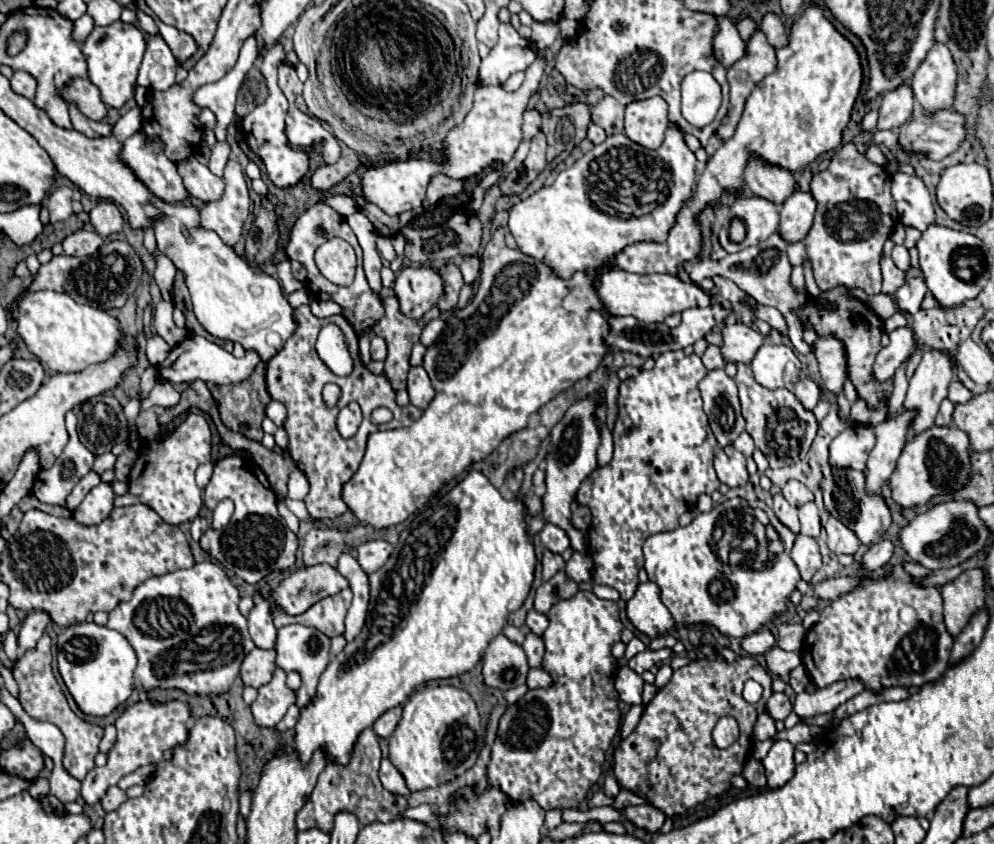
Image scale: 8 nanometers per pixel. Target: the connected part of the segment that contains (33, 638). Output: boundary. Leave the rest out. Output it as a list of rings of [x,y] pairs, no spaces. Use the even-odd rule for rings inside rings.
[[[32,612],[32,614],[28,614],[26,620],[22,622],[22,630],[20,630],[20,636],[18,636],[20,650],[34,648],[38,638],[44,634],[48,622],[50,622],[48,612]]]

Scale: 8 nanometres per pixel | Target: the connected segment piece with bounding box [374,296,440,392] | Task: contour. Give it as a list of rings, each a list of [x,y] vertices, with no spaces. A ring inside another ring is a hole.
[[[394,296],[384,298],[384,316],[382,320],[374,326],[374,334],[386,340],[388,346],[388,356],[384,360],[384,376],[388,376],[388,382],[392,384],[392,388],[398,390],[406,390],[406,374],[410,370],[410,352],[412,346],[420,340],[420,332],[422,328],[440,316],[440,310],[434,306],[430,312],[424,314],[424,318],[420,320],[412,320],[406,318],[400,308],[398,308],[398,300]]]

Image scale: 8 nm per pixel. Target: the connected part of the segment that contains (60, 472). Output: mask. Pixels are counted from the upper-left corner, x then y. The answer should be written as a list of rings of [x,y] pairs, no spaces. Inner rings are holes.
[[[68,412],[66,414],[66,428],[70,434],[68,444],[62,456],[56,460],[56,464],[48,470],[38,472],[34,480],[32,492],[40,502],[64,506],[68,494],[78,484],[78,480],[92,470],[94,454],[88,448],[84,448],[82,442],[78,440],[76,424],[78,424],[76,414]]]

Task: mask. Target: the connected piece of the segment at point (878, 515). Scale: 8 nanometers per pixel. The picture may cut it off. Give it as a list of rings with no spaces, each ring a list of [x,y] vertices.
[[[830,468],[826,474],[824,474],[824,480],[822,480],[822,490],[824,490],[824,504],[826,504],[826,510],[836,516],[842,524],[846,524],[850,530],[856,532],[858,540],[862,544],[874,544],[882,538],[882,534],[888,530],[888,526],[892,524],[892,518],[890,518],[890,510],[884,502],[884,498],[880,494],[876,496],[868,496],[864,492],[864,472],[858,472],[858,470],[838,470],[838,468]]]

